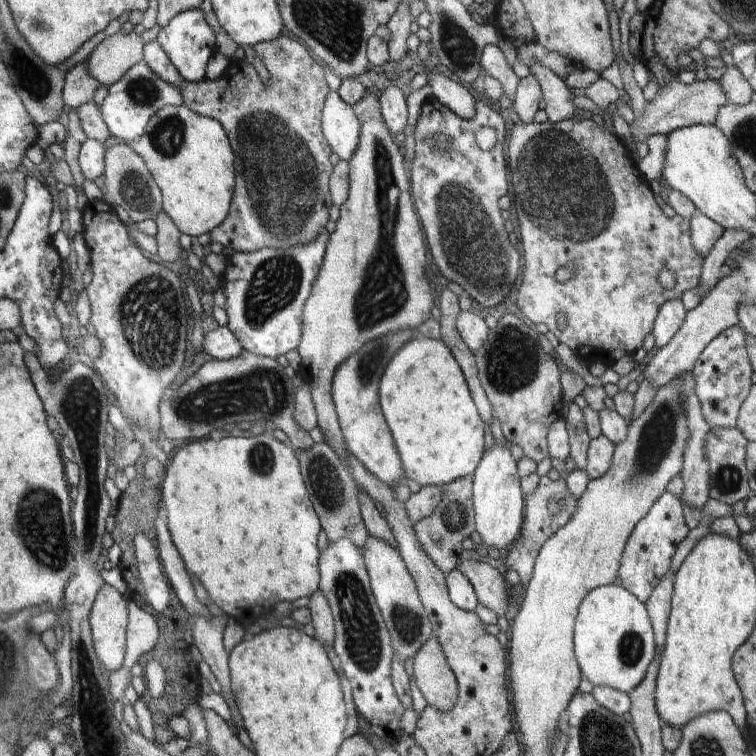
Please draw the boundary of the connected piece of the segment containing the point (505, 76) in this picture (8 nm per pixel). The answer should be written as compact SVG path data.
M487 44L482 49L480 64L481 68L484 68L488 75L494 77L502 84L503 92L513 104L520 79L512 70L512 67L506 63L500 48L497 45Z

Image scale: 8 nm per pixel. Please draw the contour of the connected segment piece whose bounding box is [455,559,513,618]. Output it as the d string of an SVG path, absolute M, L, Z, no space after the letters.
M467 560L458 561L455 566L470 581L475 590L477 599L484 606L493 610L498 616L504 616L509 606L506 606L506 592L513 594L511 588L505 581L498 569L495 569L486 562Z

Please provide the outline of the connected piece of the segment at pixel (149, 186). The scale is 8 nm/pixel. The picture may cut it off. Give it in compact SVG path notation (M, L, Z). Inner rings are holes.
M112 141L105 149L105 171L100 180L103 189L102 201L107 202L111 207L126 214L127 218L134 222L142 220L156 220L163 211L163 196L156 185L151 172L147 169L142 157L127 144L119 141Z

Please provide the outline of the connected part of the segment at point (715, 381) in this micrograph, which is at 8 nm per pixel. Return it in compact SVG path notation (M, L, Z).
M741 325L727 328L704 347L692 368L695 393L700 401L702 414L711 428L736 426L741 404L753 385L750 380L753 368L748 358L746 335Z

